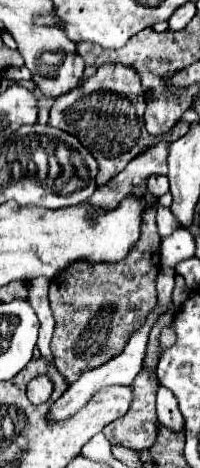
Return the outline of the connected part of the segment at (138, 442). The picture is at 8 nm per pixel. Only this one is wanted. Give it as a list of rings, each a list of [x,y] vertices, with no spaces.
[[[143,368],[137,374],[133,382],[131,408],[127,410],[125,416],[121,416],[121,420],[115,420],[107,424],[105,428],[105,436],[111,444],[129,446],[131,450],[145,450],[155,442],[157,438],[157,430],[155,430],[157,384],[153,378],[157,376],[153,372],[147,372],[147,368]]]

